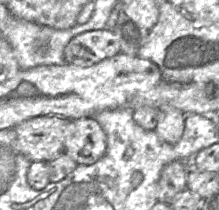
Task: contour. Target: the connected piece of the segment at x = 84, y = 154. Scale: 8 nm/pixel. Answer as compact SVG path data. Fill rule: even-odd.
M94 117L70 120L65 140L65 153L78 165L91 165L106 152L107 137Z

